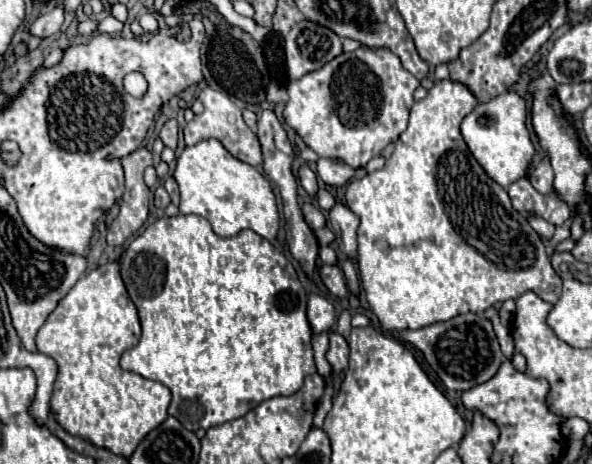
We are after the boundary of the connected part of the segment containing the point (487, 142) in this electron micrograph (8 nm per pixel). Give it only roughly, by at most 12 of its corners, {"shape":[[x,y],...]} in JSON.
{"shape":[[506,91],[460,131],[498,185],[526,177],[534,145],[526,103]]}

